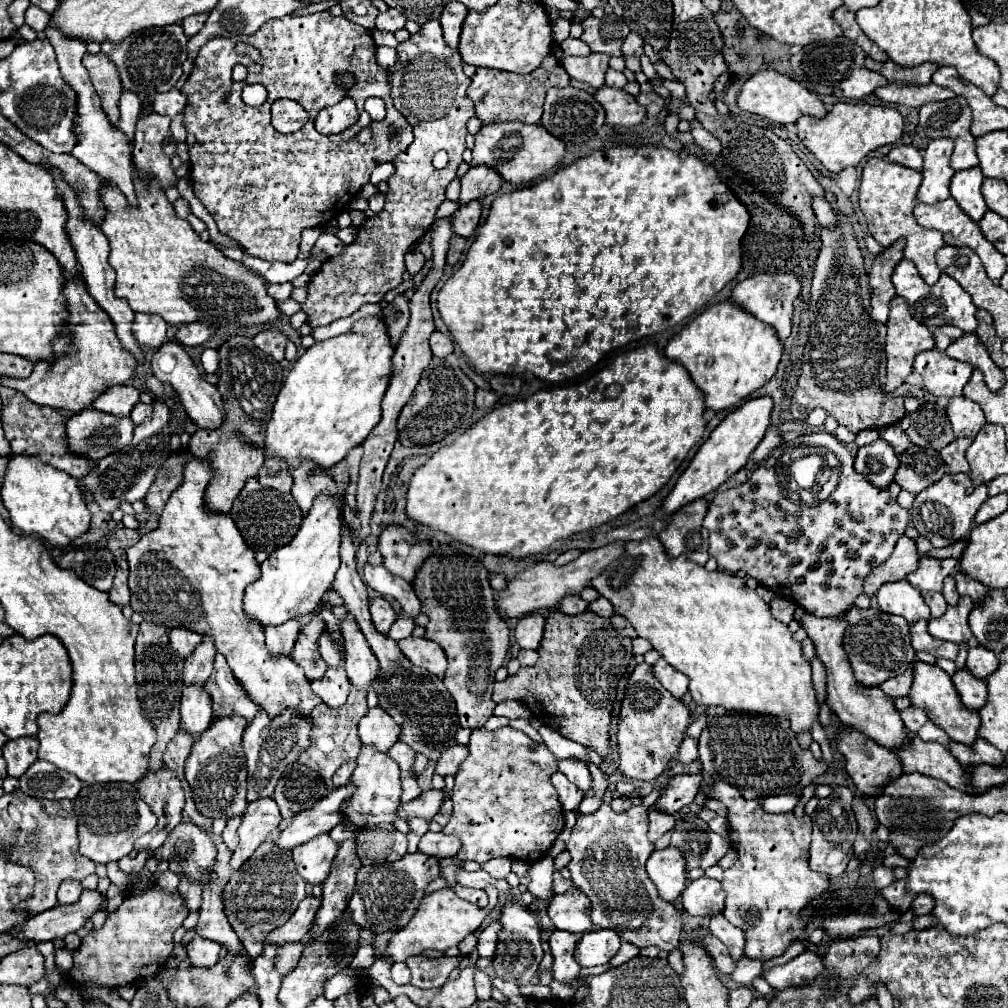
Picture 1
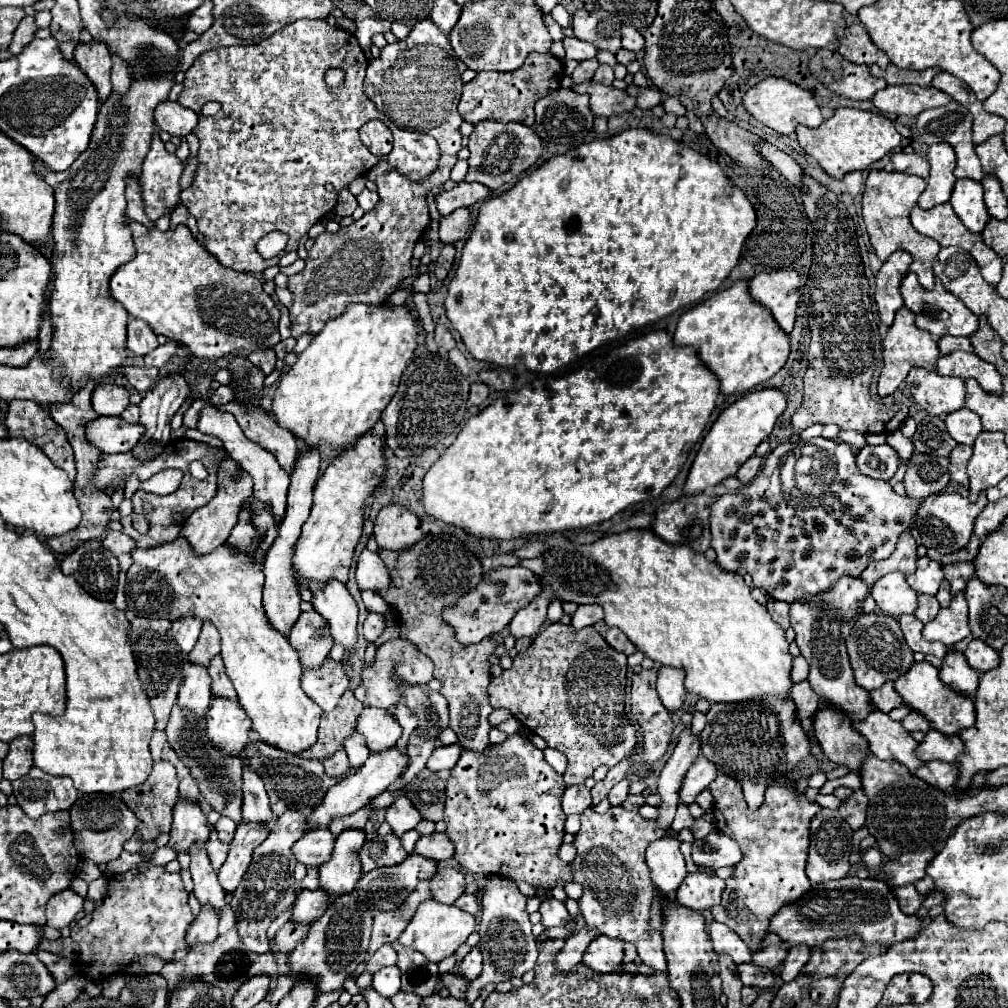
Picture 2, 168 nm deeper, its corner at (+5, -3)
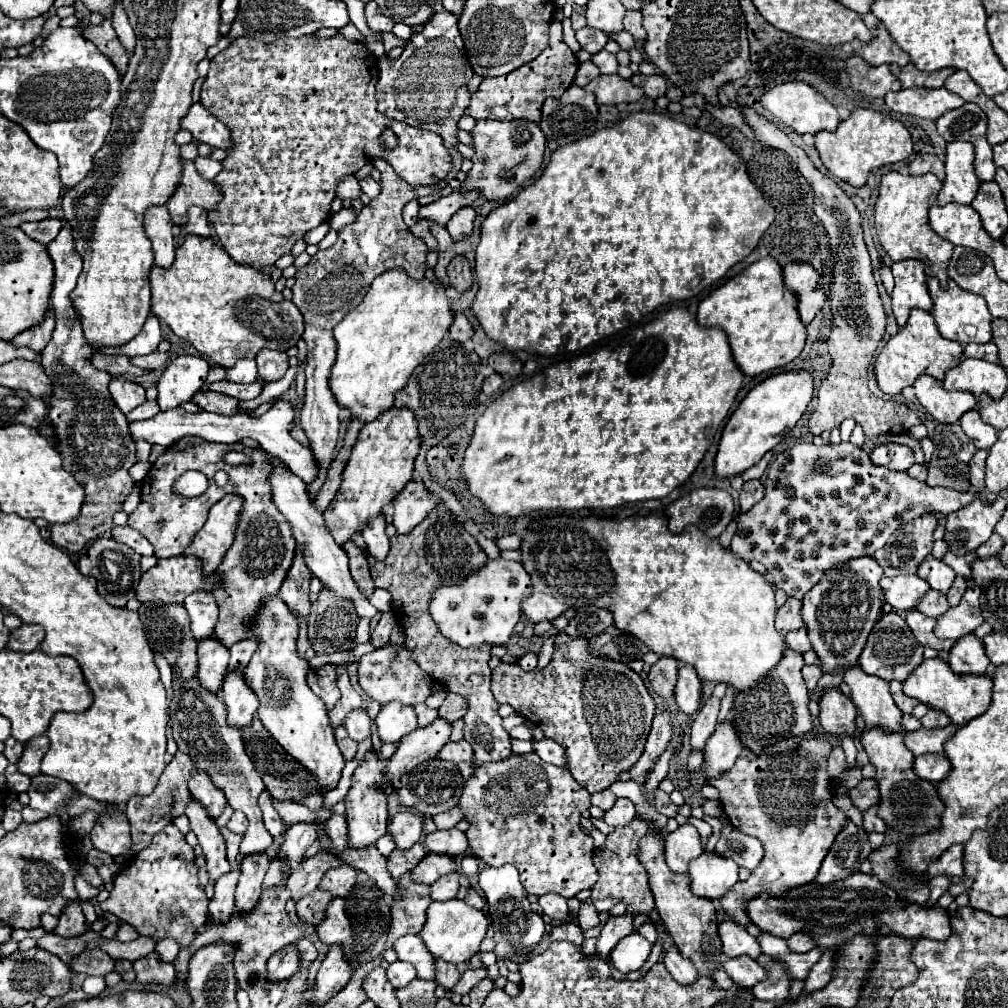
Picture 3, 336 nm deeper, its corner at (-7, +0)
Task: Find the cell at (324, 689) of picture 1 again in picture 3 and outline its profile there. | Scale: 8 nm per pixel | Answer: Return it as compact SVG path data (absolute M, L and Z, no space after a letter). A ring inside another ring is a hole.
M323 664L321 668L315 668L307 676L307 684L311 690L325 702L325 706L331 710L339 702L339 688L337 688L337 666L335 664Z

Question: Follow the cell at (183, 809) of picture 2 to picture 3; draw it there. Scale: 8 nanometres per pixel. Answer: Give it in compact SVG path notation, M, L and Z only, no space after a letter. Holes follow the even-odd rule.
M197 770L189 782L189 792L193 800L199 800L199 804L203 804L203 808L209 812L211 820L215 820L227 806L225 796L219 792L217 786L213 786L213 782L209 780L209 776L201 770Z

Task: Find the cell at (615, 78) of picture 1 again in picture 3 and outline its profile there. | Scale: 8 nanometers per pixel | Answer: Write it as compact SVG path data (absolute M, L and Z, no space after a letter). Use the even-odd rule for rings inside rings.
M601 50L593 56L593 62L597 64L597 68L601 70L601 74L617 74L619 70L619 62L615 58L615 54L609 54L607 50Z

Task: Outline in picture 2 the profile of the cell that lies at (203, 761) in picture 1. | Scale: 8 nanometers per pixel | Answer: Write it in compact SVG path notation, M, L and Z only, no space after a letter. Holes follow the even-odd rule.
M213 699L205 719L207 735L221 753L239 755L243 751L243 745L249 741L251 719L239 703L229 699Z

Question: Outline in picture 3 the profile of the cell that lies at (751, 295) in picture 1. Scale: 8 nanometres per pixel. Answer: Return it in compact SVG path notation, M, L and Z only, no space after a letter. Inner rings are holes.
M787 264L783 268L783 280L795 292L801 322L807 326L825 304L825 292L819 288L819 272L809 264Z

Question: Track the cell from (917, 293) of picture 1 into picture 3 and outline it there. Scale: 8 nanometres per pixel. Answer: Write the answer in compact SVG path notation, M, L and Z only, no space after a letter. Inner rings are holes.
M927 278L927 286L929 286L929 294L933 300L933 308L931 308L931 316L935 318L937 330L943 338L949 340L957 340L961 344L967 342L989 342L991 340L991 314L987 310L987 302L985 298L981 298L979 294L967 292L959 286L949 288L949 290L941 290L939 280L937 278Z

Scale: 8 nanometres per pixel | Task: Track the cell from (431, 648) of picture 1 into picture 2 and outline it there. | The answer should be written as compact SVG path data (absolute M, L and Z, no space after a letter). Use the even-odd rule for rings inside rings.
M393 639L383 643L377 649L373 665L365 665L361 671L361 683L365 685L365 695L367 695L367 705L381 709L393 709L401 699L398 684L393 680L395 674L405 685L423 685L429 679L433 679L433 665L429 657L423 657L409 641L403 639Z

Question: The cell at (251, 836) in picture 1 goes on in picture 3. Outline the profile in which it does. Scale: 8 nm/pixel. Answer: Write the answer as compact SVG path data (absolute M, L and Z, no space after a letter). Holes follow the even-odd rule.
M247 854L239 860L241 876L235 888L235 908L249 912L261 898L261 884L269 868L269 854Z

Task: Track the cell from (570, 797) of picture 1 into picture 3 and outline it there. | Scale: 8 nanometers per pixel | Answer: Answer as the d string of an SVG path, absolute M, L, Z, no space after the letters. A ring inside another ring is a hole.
M601 790L601 792L591 794L591 804L605 808L605 810L609 810L615 804L615 800L617 800L617 796L611 790Z

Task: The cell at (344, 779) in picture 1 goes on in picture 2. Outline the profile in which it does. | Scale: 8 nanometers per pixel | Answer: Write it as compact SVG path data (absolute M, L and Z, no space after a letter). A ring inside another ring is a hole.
M339 749L335 755L331 755L329 759L323 761L325 765L325 773L329 777L343 777L345 771L349 769L349 761L347 761L347 753L343 749Z

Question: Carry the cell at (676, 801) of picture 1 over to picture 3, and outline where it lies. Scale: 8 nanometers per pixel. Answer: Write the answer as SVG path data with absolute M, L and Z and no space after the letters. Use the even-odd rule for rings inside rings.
M723 722L717 726L715 734L711 736L711 740L707 740L705 746L705 762L703 762L703 776L707 780L711 778L719 778L719 774L725 774L735 760L739 758L743 746L737 738L735 728L729 722Z

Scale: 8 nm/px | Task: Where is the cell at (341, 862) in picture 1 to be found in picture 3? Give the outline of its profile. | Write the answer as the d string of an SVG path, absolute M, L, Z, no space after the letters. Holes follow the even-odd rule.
M373 750L367 754L365 762L355 770L353 774L353 784L349 794L345 796L345 818L349 826L349 836L347 836L347 846L375 846L377 840L387 832L387 796L383 790L377 790L377 786L383 782L383 772L379 770L377 758Z

